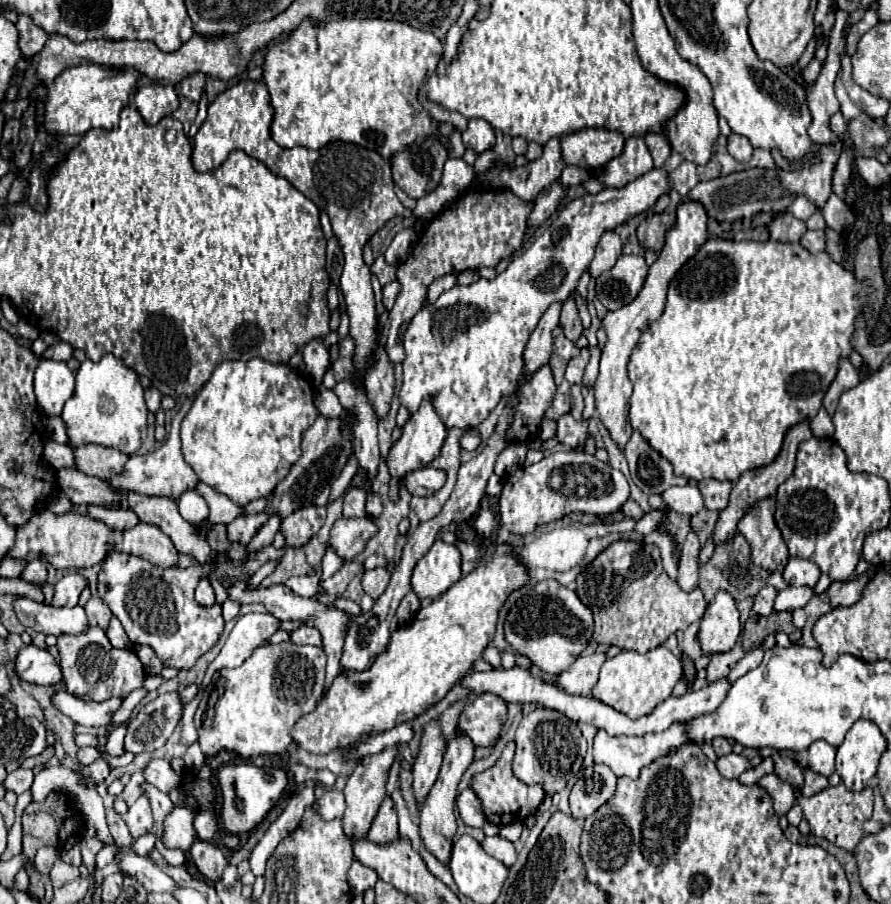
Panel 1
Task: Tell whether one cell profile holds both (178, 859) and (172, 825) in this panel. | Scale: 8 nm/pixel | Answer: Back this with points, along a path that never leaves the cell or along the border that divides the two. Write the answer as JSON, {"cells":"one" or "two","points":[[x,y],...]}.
{"cells":"two","points":[[160,839],[160,841],[163,842],[163,844],[168,849],[182,850],[184,853],[187,854]]}

